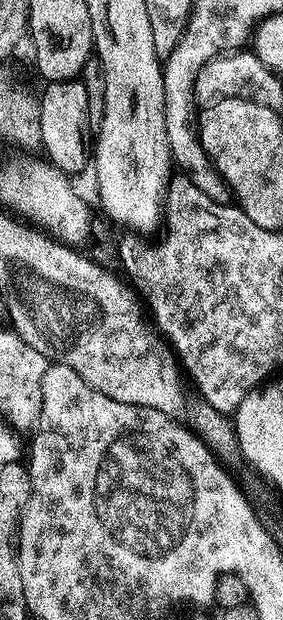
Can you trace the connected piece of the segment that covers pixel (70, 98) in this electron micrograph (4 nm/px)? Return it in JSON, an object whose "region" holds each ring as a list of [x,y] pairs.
{"region":[[[79,78],[48,83],[40,100],[40,124],[42,125],[42,151],[48,154],[48,163],[69,177],[89,166],[90,117],[86,113],[86,85]]]}

